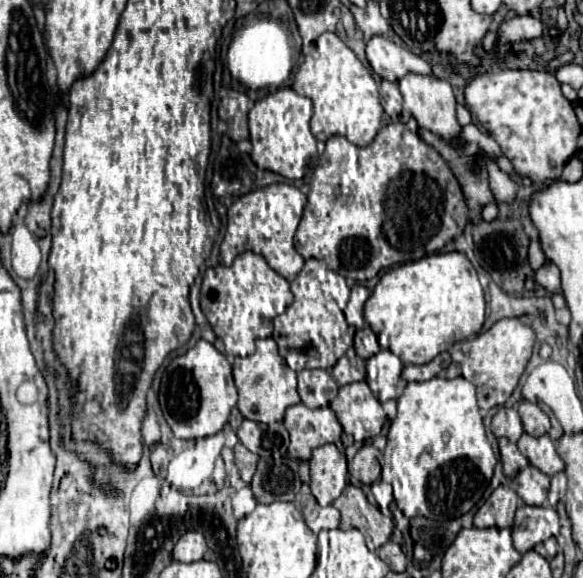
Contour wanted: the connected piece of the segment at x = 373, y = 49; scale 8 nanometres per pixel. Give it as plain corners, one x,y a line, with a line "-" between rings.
373,35
367,41
365,55
373,71
387,81
397,81
405,73
423,73
423,75
431,73
431,67
427,61
423,61
409,49
397,45
395,41
383,35

